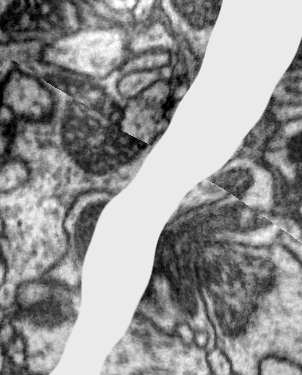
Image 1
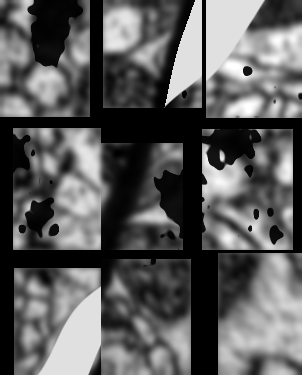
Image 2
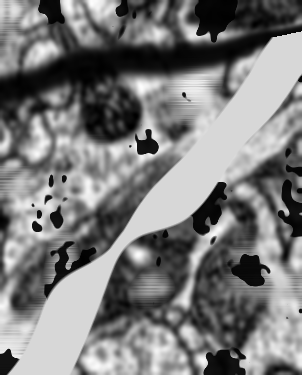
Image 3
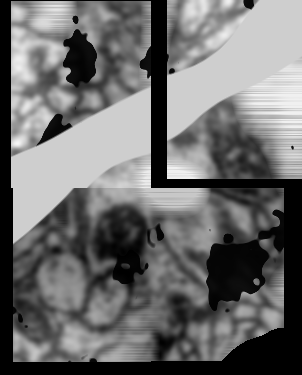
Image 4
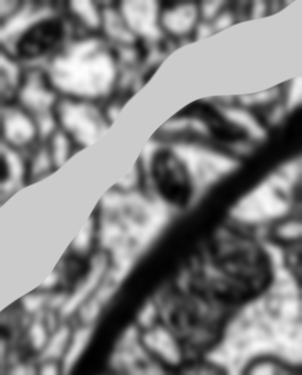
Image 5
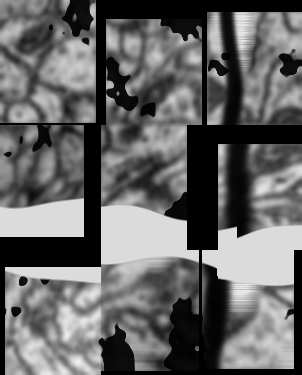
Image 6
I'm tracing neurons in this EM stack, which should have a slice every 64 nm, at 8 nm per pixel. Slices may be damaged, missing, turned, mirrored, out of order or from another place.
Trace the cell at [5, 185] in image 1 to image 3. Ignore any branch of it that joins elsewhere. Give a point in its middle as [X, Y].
[36, 145]

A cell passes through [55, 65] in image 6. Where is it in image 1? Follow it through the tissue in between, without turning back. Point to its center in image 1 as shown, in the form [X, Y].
[95, 53]

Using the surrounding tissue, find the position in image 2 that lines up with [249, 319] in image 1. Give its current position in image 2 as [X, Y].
[173, 292]

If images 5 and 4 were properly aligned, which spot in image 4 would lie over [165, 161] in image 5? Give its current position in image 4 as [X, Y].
[109, 231]

